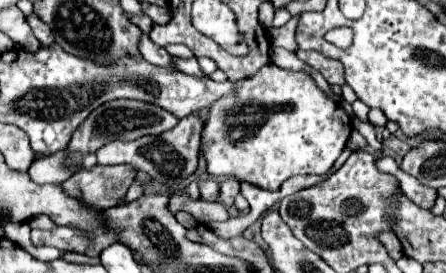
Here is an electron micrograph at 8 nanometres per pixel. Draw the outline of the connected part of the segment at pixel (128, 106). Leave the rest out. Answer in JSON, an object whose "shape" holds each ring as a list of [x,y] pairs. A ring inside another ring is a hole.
{"shape":[[[112,100],[104,106],[96,108],[72,134],[72,140],[68,144],[70,148],[70,162],[74,162],[78,168],[82,166],[82,156],[86,152],[98,150],[102,144],[108,144],[110,140],[136,140],[144,134],[162,134],[178,124],[178,118],[174,114],[168,114],[168,110],[160,106],[152,106],[150,102],[140,100]]]}

